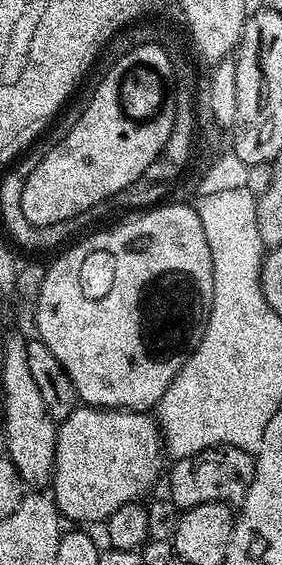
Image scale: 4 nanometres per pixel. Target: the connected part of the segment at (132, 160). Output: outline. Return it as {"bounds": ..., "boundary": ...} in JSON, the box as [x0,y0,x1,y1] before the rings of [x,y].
{"bounds":[22,43,176,226],"boundary":[[[155,43],[132,46],[104,74],[96,86],[96,95],[88,107],[76,118],[76,123],[64,131],[64,138],[30,172],[22,189],[23,215],[30,224],[38,226],[56,225],[70,220],[79,213],[94,209],[99,202],[112,200],[115,194],[144,178],[144,173],[162,153],[164,145],[174,128],[176,96],[174,93],[174,69],[164,48]]]}

